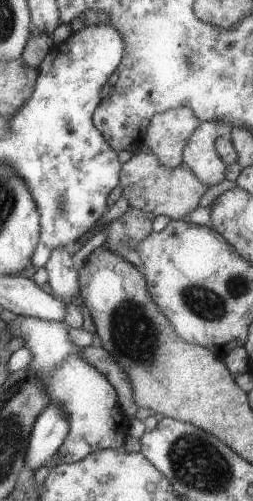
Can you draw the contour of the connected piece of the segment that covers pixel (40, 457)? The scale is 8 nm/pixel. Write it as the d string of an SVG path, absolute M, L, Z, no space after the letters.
M52 403L38 417L29 439L26 453L26 467L36 471L41 465L49 463L69 432L69 416L62 411L62 405Z

